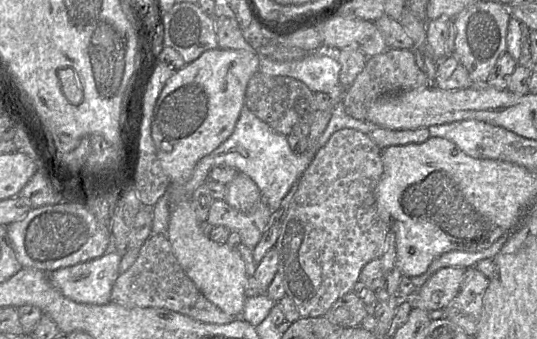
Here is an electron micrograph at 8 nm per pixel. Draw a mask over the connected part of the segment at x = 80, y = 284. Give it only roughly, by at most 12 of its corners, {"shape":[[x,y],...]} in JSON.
{"shape":[[104,255],[48,273],[68,299],[104,305],[122,255]]}

